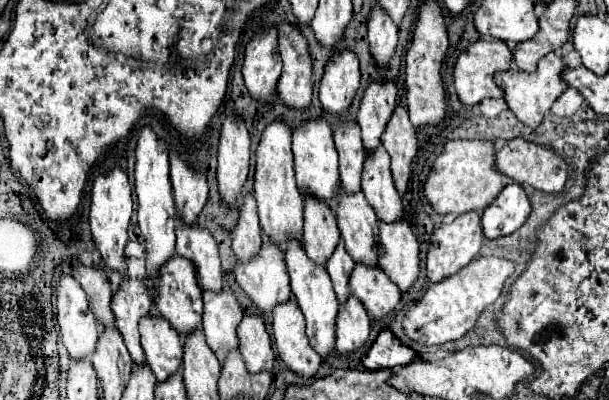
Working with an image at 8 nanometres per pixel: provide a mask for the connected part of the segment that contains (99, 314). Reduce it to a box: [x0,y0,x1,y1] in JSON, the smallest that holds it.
[72,266,114,326]

